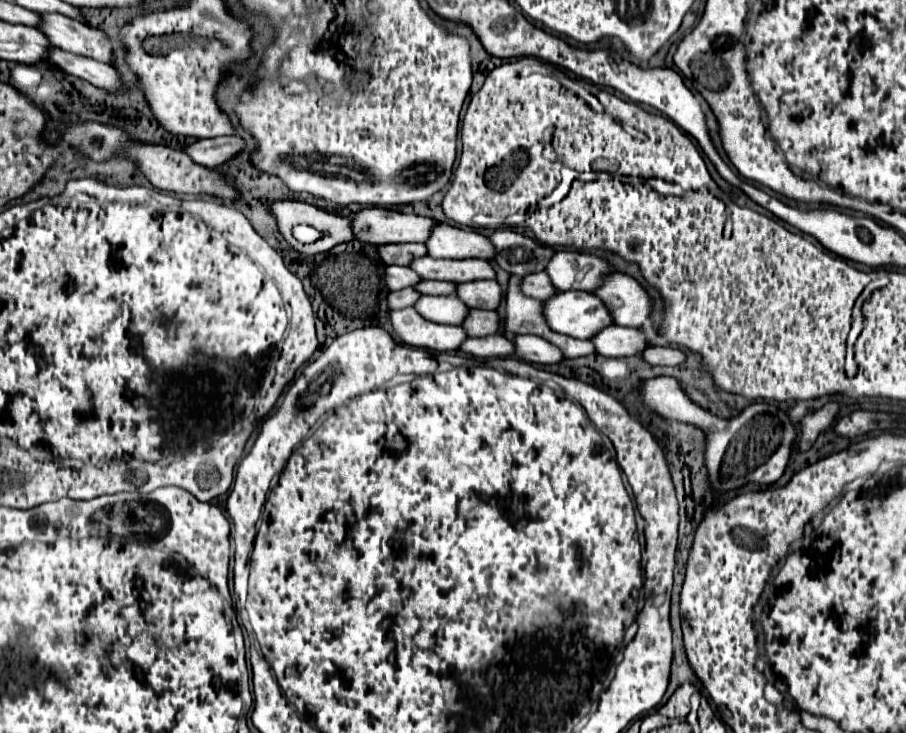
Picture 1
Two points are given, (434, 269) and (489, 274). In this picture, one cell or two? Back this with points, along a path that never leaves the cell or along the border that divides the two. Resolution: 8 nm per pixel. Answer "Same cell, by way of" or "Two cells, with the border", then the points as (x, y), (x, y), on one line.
Same cell, by way of (456, 267)

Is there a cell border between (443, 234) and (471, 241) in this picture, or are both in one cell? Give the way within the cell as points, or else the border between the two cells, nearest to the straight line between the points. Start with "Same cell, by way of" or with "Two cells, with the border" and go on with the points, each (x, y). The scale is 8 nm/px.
Same cell, by way of (457, 242)

